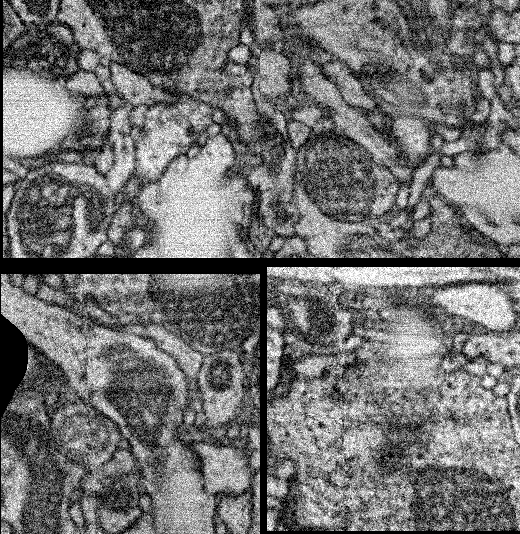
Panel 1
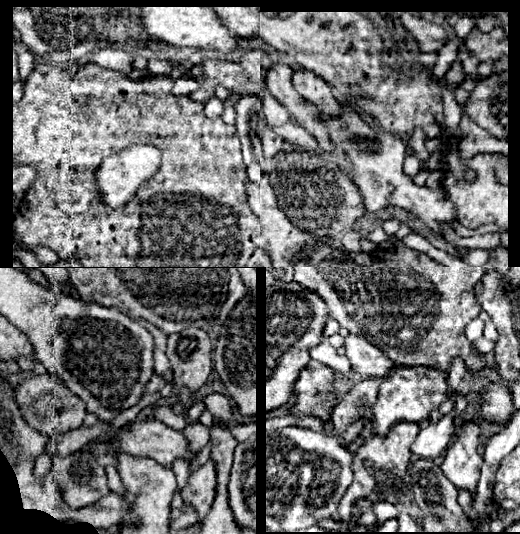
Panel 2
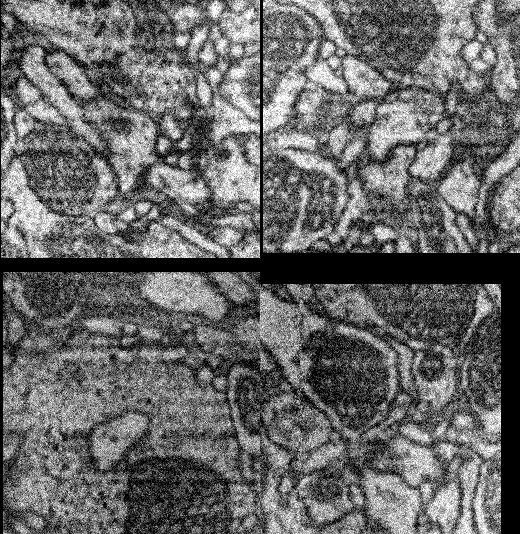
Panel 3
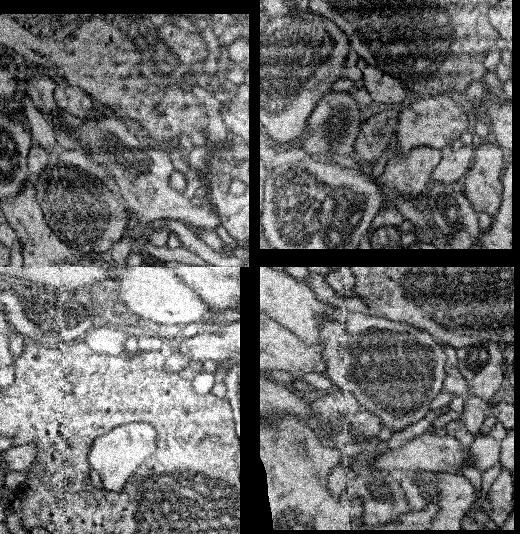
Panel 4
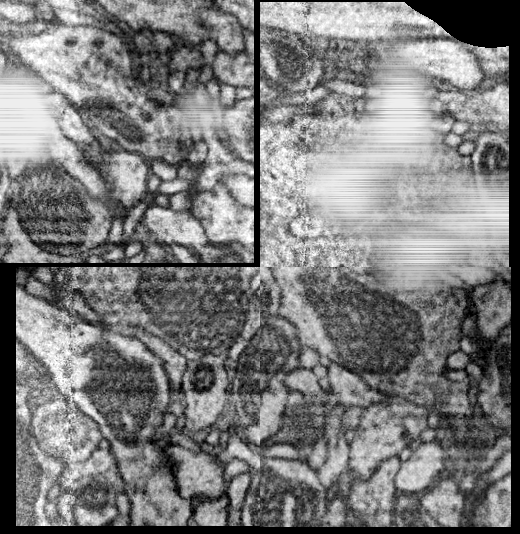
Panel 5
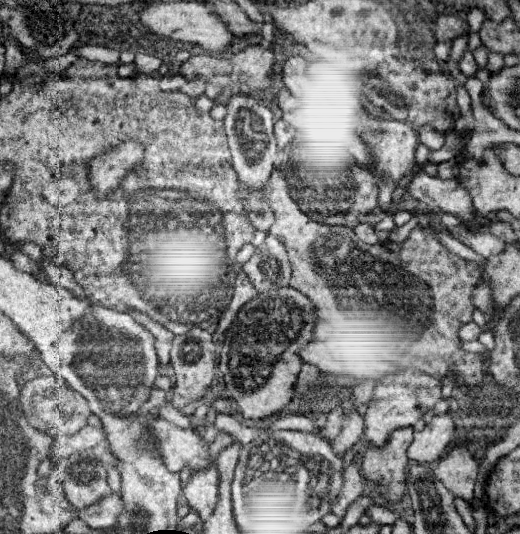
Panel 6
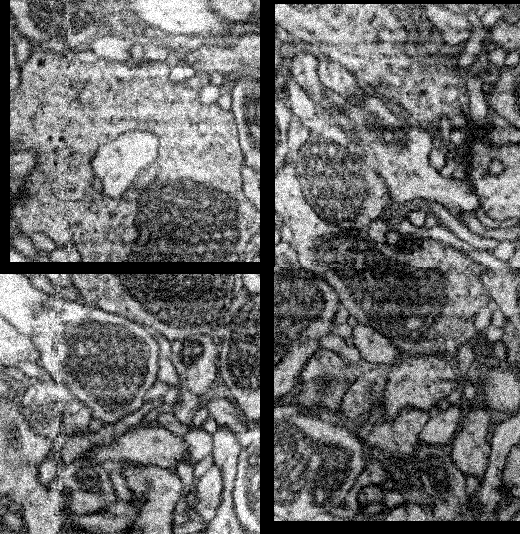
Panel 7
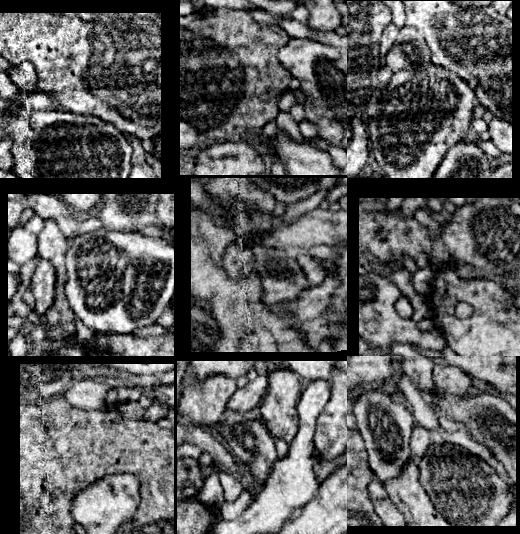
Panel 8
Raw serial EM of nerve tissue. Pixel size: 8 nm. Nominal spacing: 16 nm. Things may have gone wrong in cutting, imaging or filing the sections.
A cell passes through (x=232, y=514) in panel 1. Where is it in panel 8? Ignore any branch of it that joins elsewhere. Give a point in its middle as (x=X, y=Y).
(x=42, y=284)

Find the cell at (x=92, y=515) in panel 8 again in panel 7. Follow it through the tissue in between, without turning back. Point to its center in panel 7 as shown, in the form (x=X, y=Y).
(x=118, y=164)

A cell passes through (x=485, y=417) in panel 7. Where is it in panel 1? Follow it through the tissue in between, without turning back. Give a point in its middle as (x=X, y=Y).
(x=234, y=201)

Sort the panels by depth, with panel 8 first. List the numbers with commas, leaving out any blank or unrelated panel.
8, 4, 7, 2, 3, 6, 5, 1

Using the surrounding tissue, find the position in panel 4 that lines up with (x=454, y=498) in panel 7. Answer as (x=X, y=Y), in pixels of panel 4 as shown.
(x=469, y=238)

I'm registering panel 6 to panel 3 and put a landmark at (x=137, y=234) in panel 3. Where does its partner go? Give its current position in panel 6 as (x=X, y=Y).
(x=397, y=243)

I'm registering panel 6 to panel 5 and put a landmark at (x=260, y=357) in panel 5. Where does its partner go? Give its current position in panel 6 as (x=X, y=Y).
(x=272, y=330)

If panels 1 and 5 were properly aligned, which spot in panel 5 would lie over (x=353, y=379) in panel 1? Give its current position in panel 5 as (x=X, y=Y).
(x=319, y=130)

